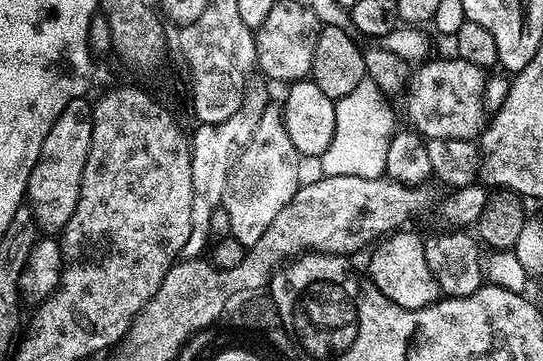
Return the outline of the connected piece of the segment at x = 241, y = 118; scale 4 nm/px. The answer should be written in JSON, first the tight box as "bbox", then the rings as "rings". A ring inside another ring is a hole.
{"bbox":[182,82,267,260],"rings":[[[257,82],[251,83],[247,87],[240,110],[236,110],[232,118],[220,124],[198,124],[194,136],[192,132],[189,137],[192,158],[192,230],[188,234],[188,242],[184,242],[182,260],[199,259],[207,251],[208,241],[211,239],[212,214],[222,206],[230,171],[236,166],[243,148],[252,138],[252,130],[256,130],[256,122],[260,122],[267,103],[265,90]]]}

